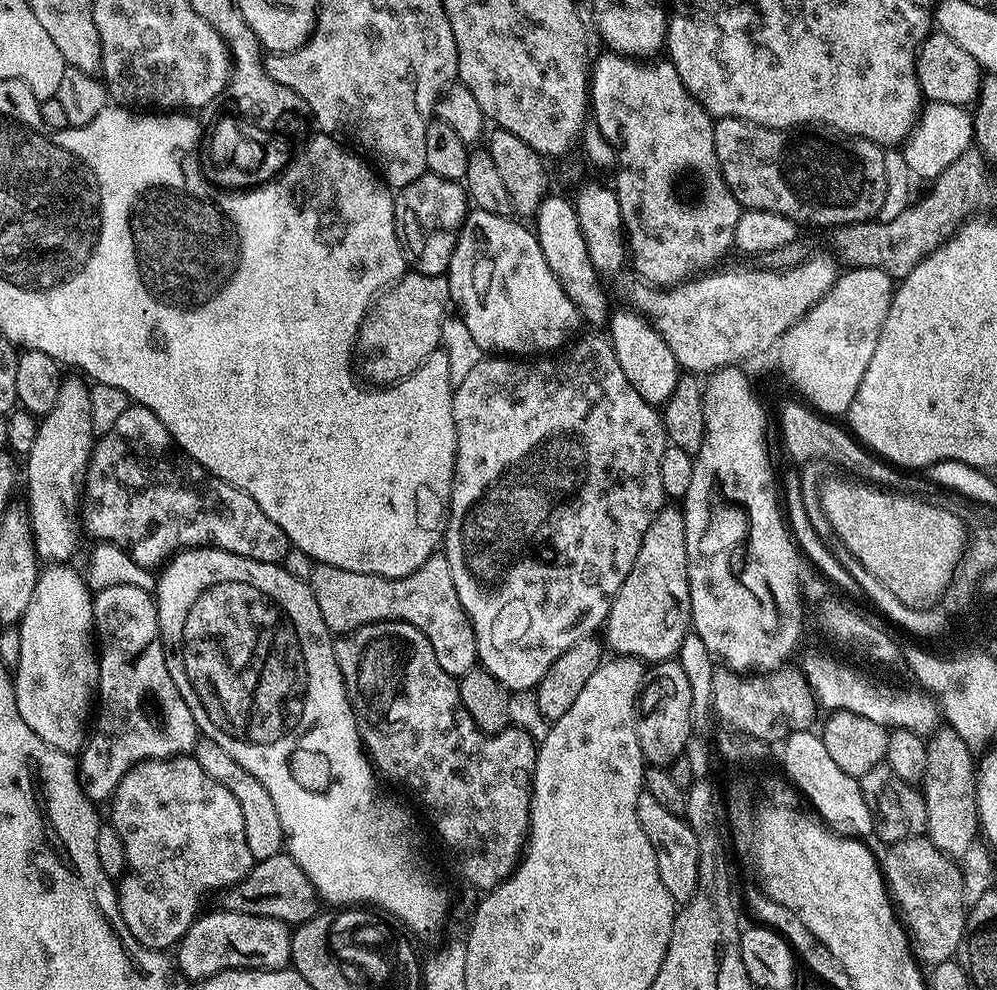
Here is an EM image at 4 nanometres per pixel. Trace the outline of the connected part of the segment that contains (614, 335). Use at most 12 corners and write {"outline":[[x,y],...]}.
{"outline":[[635,311],[609,317],[612,349],[643,400],[662,406],[677,354]]}

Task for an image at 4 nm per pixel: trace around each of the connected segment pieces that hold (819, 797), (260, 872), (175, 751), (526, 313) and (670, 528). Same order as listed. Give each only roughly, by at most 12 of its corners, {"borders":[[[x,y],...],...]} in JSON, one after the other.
{"borders":[[[812,730],[789,732],[787,779],[829,825],[873,831],[859,779]],[[291,856],[255,861],[223,889],[227,911],[295,926],[314,893]],[[97,591],[92,802],[139,760],[191,753],[194,718],[166,666],[155,599]],[[469,211],[446,275],[488,354],[559,349],[578,313],[535,231]],[[661,507],[603,625],[609,653],[671,660],[690,632],[684,513]]]}

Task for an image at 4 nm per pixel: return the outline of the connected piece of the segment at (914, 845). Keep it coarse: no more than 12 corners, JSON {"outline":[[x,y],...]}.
{"outline":[[927,835],[887,845],[884,887],[912,955],[953,959],[964,869]]}

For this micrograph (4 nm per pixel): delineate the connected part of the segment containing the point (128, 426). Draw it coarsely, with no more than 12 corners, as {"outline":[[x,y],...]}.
{"outline":[[148,408],[95,441],[90,535],[140,568],[189,548],[274,564],[250,494]]}

